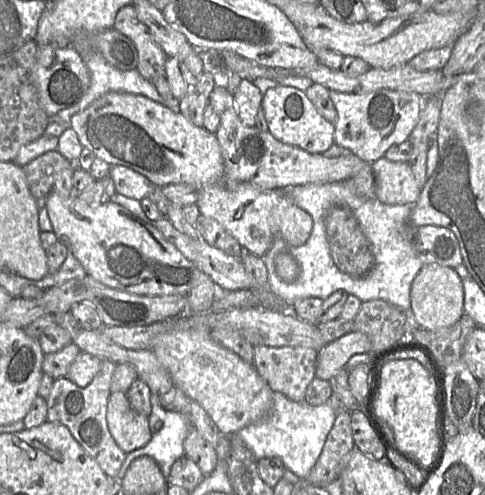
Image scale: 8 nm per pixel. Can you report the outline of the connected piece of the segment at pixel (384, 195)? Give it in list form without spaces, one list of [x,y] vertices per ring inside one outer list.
[[[385,156],[372,163],[376,197],[388,205],[414,205],[422,186],[412,173],[408,162],[392,162]]]

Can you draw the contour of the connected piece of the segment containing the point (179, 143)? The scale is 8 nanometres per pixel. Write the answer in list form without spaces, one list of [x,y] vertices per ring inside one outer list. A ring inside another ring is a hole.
[[[108,92],[94,100],[87,108],[72,116],[70,123],[72,128],[79,139],[83,148],[87,148],[93,152],[95,157],[106,162],[110,166],[125,166],[133,171],[146,177],[153,185],[158,187],[165,187],[172,184],[188,184],[193,186],[198,191],[198,199],[196,206],[202,216],[212,218],[217,221],[227,232],[229,232],[242,246],[251,254],[262,257],[270,248],[273,240],[278,237],[282,239],[290,247],[302,246],[306,243],[313,229],[313,219],[309,213],[296,206],[292,200],[287,196],[283,190],[261,190],[249,183],[243,183],[236,189],[225,189],[220,185],[220,181],[224,172],[224,163],[221,155],[220,145],[215,134],[208,132],[203,127],[196,127],[191,124],[182,114],[178,111],[171,110],[166,106],[157,103],[145,96],[135,95],[125,92]]]

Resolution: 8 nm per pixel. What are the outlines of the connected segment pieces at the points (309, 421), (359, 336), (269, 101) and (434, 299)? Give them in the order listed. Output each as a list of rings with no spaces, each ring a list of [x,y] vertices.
[[[274,392],[268,414],[261,420],[251,423],[232,435],[237,435],[243,440],[257,461],[262,458],[280,458],[287,470],[292,471],[301,479],[306,479],[323,450],[328,434],[335,422],[337,411],[341,410],[346,409],[342,408],[341,401],[334,393],[325,404],[311,406],[306,401],[295,402],[280,392]]]
[[[359,331],[346,334],[318,351],[316,377],[330,380],[345,368],[353,355],[370,352],[371,342],[366,334]]]
[[[278,84],[266,91],[262,109],[268,131],[278,141],[313,154],[322,154],[334,143],[335,125],[326,120],[314,107],[305,92]]]
[[[435,263],[423,265],[410,291],[411,309],[419,328],[437,331],[454,325],[464,314],[462,279],[456,270]]]

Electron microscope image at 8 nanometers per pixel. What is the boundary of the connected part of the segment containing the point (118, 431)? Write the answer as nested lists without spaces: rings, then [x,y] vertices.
[[[111,393],[106,418],[110,434],[125,453],[144,447],[151,439],[149,417],[132,408],[126,393]]]

